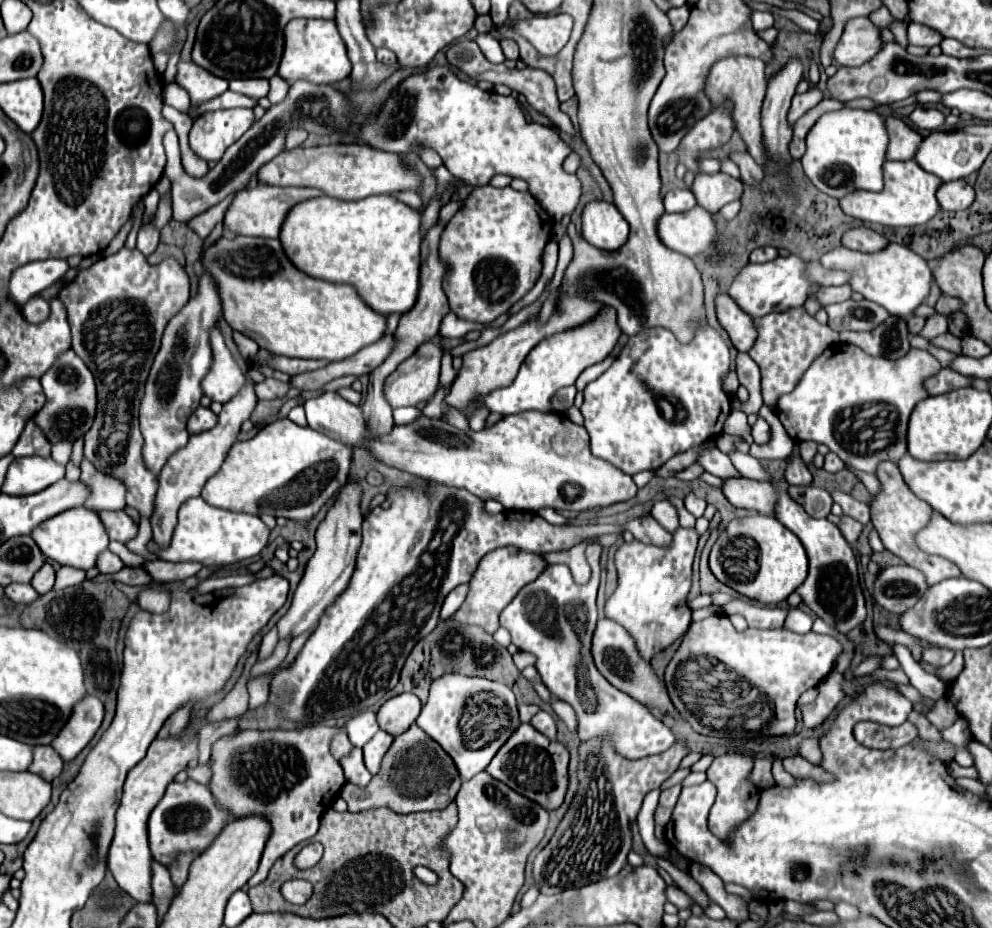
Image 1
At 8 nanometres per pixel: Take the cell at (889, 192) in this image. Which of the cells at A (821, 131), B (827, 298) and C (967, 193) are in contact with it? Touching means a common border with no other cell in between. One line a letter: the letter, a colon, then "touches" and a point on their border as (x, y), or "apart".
A: touches (869, 190)
B: apart
C: touches (937, 198)

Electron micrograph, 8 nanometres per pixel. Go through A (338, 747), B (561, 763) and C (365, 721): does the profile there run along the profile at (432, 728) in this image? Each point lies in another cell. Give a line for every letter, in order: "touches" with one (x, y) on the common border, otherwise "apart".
A: apart
B: touches (500, 747)
C: apart

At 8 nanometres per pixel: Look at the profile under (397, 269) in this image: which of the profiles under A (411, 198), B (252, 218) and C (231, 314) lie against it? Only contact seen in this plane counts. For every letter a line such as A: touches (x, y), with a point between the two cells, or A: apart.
A: touches (406, 203)
B: touches (293, 209)
C: touches (329, 281)

